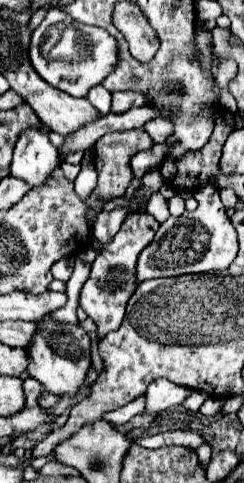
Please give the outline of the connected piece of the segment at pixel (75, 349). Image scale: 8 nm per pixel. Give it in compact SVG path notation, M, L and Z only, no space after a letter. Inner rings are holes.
M46 325L46 329L34 337L34 345L28 345L28 359L30 377L38 379L46 391L58 397L78 397L92 367L90 337L80 325Z

